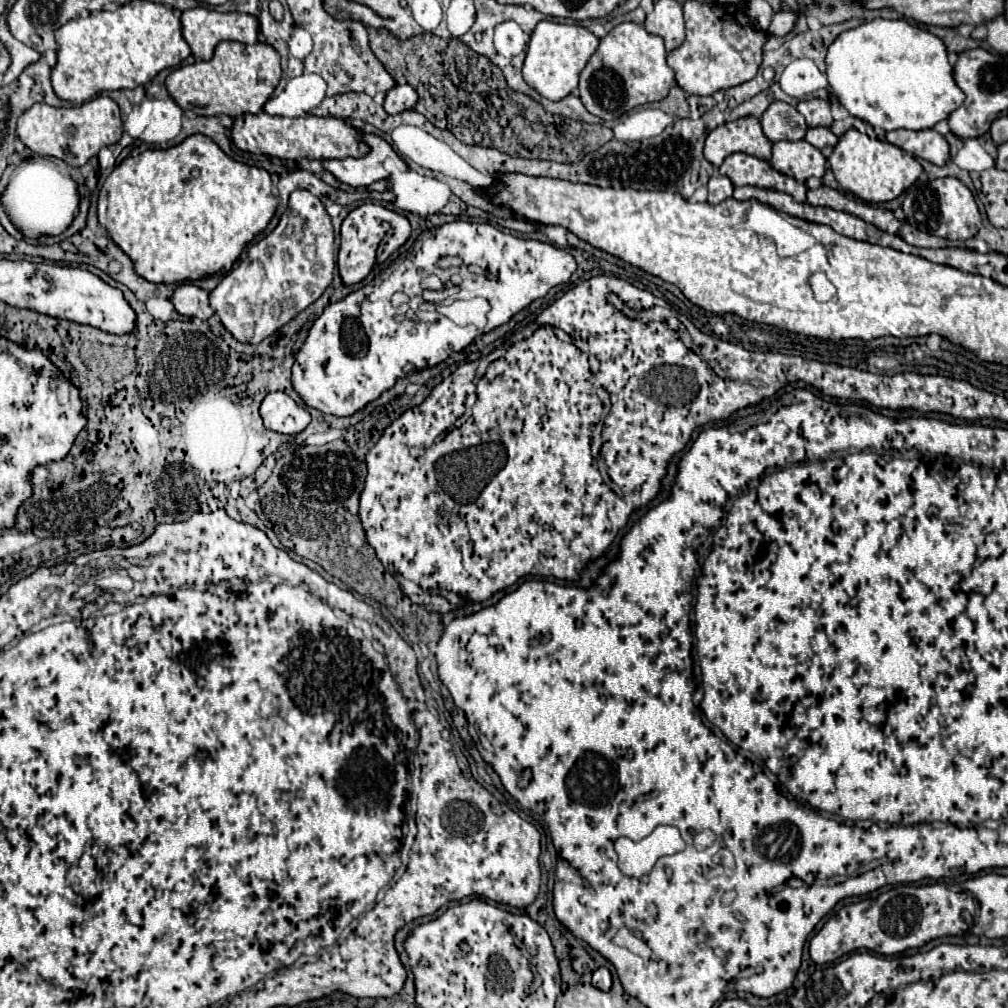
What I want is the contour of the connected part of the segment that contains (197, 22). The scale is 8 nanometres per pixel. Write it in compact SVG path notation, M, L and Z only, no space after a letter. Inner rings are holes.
M206 7L188 9L180 17L182 21L182 35L188 41L192 53L204 61L214 55L214 47L220 41L238 41L238 43L256 43L260 33L260 21L248 13L218 13Z

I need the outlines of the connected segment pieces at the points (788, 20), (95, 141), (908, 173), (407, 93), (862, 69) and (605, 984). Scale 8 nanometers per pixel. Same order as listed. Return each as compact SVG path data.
M788 9L788 11L776 11L774 17L772 17L772 23L770 23L770 27L768 27L768 33L774 35L774 37L776 37L776 35L778 35L778 37L788 35L788 33L794 29L798 17L800 17L800 11L798 11L798 9L796 9L796 11L792 11L792 9Z
M98 95L82 105L66 109L50 107L46 103L36 103L18 119L18 137L28 149L32 149L36 155L58 157L74 167L82 167L102 147L120 141L122 133L124 131L122 131L120 109L116 101L104 95Z
M856 129L846 131L838 139L838 145L828 157L828 163L840 187L844 191L854 193L866 203L886 203L896 199L922 173L922 165L910 153L902 151L900 147L894 147L892 143L870 139L866 133L860 133Z
M396 85L386 93L386 101L384 101L384 109L390 115L398 115L406 109L412 109L418 101L416 91L410 85Z
M872 19L838 35L828 47L826 77L832 93L850 115L882 131L932 129L938 121L948 119L966 99L964 91L954 83L954 67L948 63L944 41L926 29L910 25L906 19Z
M606 967L596 969L594 977L592 977L592 985L598 987L598 989L602 989L602 991L610 991L610 987L612 987L612 975L610 975L610 971Z

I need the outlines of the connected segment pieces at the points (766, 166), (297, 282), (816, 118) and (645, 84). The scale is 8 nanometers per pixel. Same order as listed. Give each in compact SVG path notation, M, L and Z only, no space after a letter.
M732 153L720 165L720 173L730 177L730 181L736 187L754 185L754 187L774 189L774 191L782 191L782 193L792 195L794 199L798 199L798 203L806 203L806 193L808 193L806 183L778 173L768 161L758 159L754 155Z
M294 191L276 229L250 245L246 259L210 293L210 305L240 343L258 345L324 293L334 267L334 229L324 203L310 191Z
M810 99L810 101L800 101L796 105L798 113L804 115L808 127L830 127L832 125L832 115L830 115L830 103L826 99Z
M620 23L604 39L580 73L580 99L584 107L604 119L620 119L630 109L662 101L674 85L674 71L666 63L666 47L658 35L650 35L644 25Z

